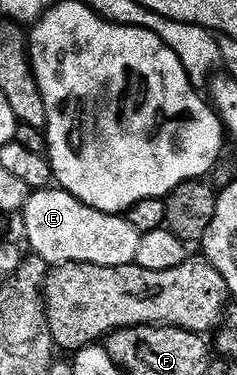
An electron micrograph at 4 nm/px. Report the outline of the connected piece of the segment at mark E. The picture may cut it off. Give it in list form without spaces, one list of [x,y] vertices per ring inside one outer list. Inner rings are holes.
[[[48,188],[34,191],[23,205],[21,217],[23,217],[23,230],[27,233],[27,242],[31,245],[30,253],[46,262],[48,267],[54,268],[66,262],[84,262],[98,266],[130,266],[137,256],[137,244],[141,236],[137,228],[133,228],[133,224],[127,222],[126,217],[89,208],[65,189]]]

